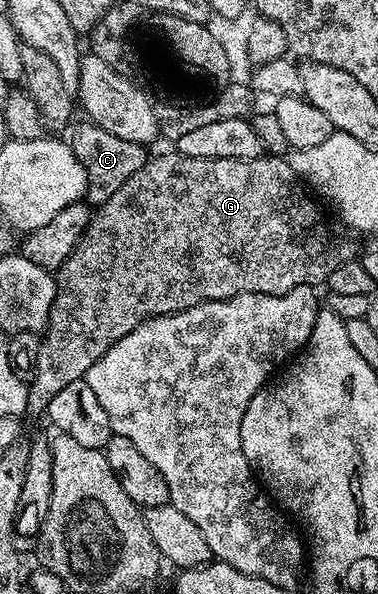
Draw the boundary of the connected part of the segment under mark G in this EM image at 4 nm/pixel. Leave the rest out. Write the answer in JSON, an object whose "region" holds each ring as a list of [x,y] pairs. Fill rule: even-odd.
{"region":[[[170,153],[159,154],[156,158],[155,155],[148,157],[146,164],[137,172],[133,172],[133,176],[129,176],[129,180],[125,180],[125,184],[121,184],[121,188],[117,188],[117,192],[113,192],[113,196],[109,196],[109,200],[105,200],[102,206],[92,213],[91,223],[87,225],[83,238],[75,245],[75,250],[59,266],[54,275],[53,308],[49,312],[47,325],[41,334],[35,373],[31,375],[27,388],[27,408],[32,415],[34,413],[42,415],[47,409],[49,400],[53,400],[53,396],[57,396],[57,392],[61,392],[65,384],[86,379],[89,368],[97,364],[101,356],[105,356],[107,349],[117,344],[121,336],[133,332],[133,328],[137,328],[137,324],[141,324],[146,318],[155,318],[158,314],[176,314],[202,302],[220,302],[238,294],[284,294],[298,286],[318,287],[326,283],[327,277],[335,268],[356,257],[357,249],[355,250],[353,243],[346,242],[343,238],[335,238],[330,224],[323,219],[323,214],[319,211],[320,203],[305,189],[304,183],[293,172],[290,161],[286,157],[264,156],[249,160],[233,160]]]}

